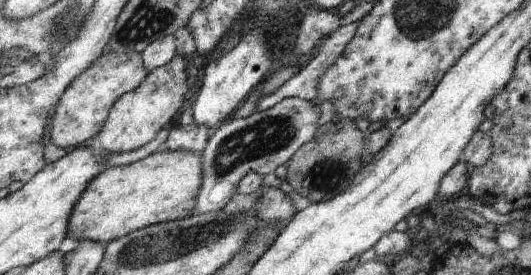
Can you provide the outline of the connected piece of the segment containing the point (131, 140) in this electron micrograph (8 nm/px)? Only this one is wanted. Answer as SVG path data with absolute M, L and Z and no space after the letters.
M177 56L169 65L153 70L139 88L125 94L113 106L104 130L97 136L103 150L107 154L131 152L155 140L161 129L168 127L173 116L185 107L189 89L184 56Z

